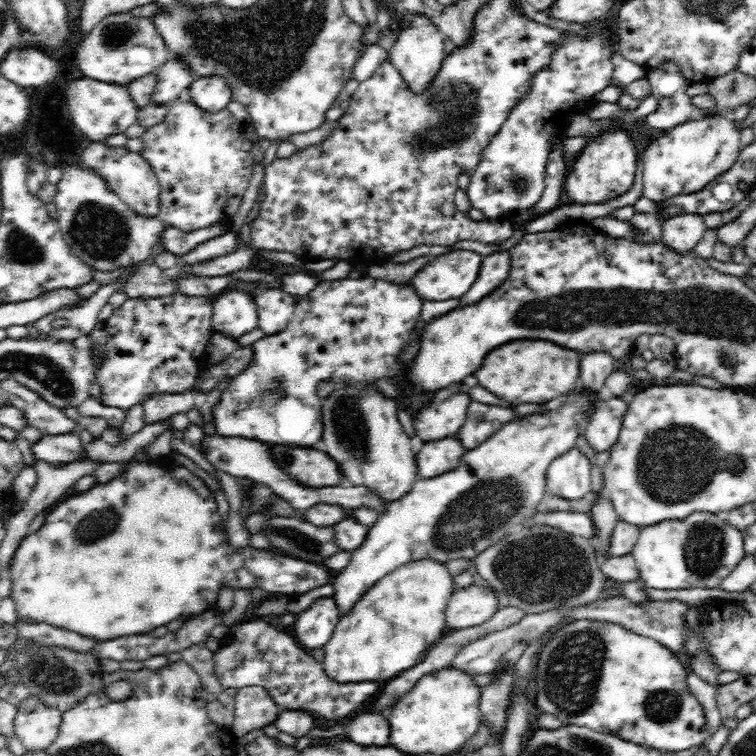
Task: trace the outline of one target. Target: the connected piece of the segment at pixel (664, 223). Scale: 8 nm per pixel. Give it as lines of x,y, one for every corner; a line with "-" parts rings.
684,211
664,217
660,221
660,228
664,243
675,252
692,250
709,229
703,215

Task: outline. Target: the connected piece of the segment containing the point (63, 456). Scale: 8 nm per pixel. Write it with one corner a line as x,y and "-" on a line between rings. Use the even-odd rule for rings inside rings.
79,433
42,435
31,444
34,467
36,462
45,462
55,465
69,463
84,458
83,444
80,442

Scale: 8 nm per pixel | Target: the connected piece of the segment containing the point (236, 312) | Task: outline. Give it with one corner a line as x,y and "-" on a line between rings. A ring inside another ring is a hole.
244,291
222,293
213,301
212,326
215,332
238,339
257,328
257,306

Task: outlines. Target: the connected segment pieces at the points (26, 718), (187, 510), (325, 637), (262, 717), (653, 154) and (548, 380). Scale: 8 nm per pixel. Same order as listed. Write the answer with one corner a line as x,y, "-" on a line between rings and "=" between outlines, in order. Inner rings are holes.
31,695
20,702
18,716
13,719
13,732
26,750
48,750
60,730
62,714
60,710
44,706
41,700
=
129,460
127,469
124,469
120,474
110,479
104,484
97,484
86,492
71,493
62,500
54,508
45,514
45,521
42,526
35,532
29,533
24,540
20,542
19,548
15,550
14,557
11,558
11,564
6,572
11,578
11,592
9,597
14,601
16,620
17,622
43,622
54,626
54,628
63,628
70,630
84,638
92,639
98,642
113,640
124,636
132,636
132,634
146,634
156,626
168,624
176,618
188,620
196,615
199,615
202,610
206,610
210,604
217,602
217,590
224,583
236,588
264,588
267,595
282,593
289,596
295,594
304,594
314,588
320,588
324,584
328,584
327,570
322,564
306,562
298,558
285,556
284,554
270,549
244,548
242,552
236,550
228,550
230,546
222,544
222,534
218,532
220,526
220,518
218,518
218,508
214,502
214,492
208,492
209,487
198,476
188,471
181,466
166,466
155,461
153,463
140,464
=
319,597
311,605
296,614
294,625
294,638
298,644
308,651
323,648
332,638
339,621
339,609
332,597
=
262,686
240,688
235,695
234,718
230,731
241,740
250,731
259,732
279,716
279,706
=
704,116
704,120
699,120
698,117
695,117
689,119
686,124
680,123
678,126
672,127
670,132
664,131
662,135
654,139
642,152
642,196
662,203
670,200
670,198
674,198
674,196
700,192
714,178
718,178
721,174
732,168
742,147
743,145
740,143
740,138
738,138
738,132
736,132
734,124
730,120
726,120
726,118
=
520,340
508,342
500,346
500,350
492,350
492,354
484,358
484,366
474,376
478,378
478,384
482,388
508,402
514,402
514,405
524,402
542,405
560,394
576,389
576,382
579,384
581,360
579,352
567,347
560,348
552,342

